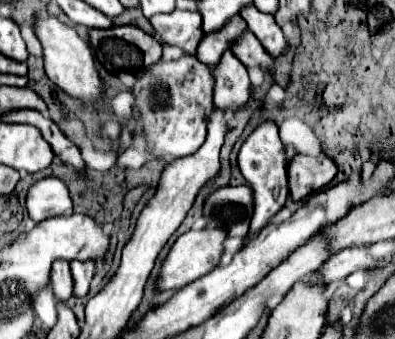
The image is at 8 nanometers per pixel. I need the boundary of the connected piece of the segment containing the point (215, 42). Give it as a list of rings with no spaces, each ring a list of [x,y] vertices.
[[[241,16],[231,18],[231,22],[221,28],[215,34],[205,34],[201,40],[201,46],[197,48],[197,58],[207,64],[209,68],[217,66],[217,62],[221,60],[221,54],[225,54],[225,50],[229,46],[233,46],[233,42],[247,30],[245,20]]]

